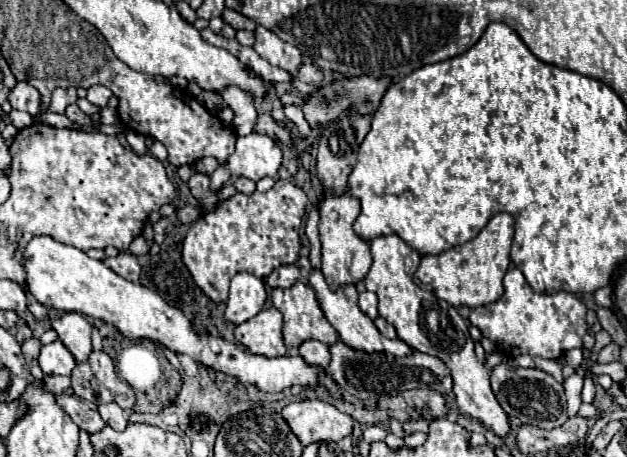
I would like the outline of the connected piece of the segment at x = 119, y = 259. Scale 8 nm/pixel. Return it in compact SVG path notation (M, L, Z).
M119 252L115 258L105 258L103 262L105 262L107 268L117 272L125 280L137 282L139 276L141 276L141 266L139 266L135 254L131 254L131 252Z

